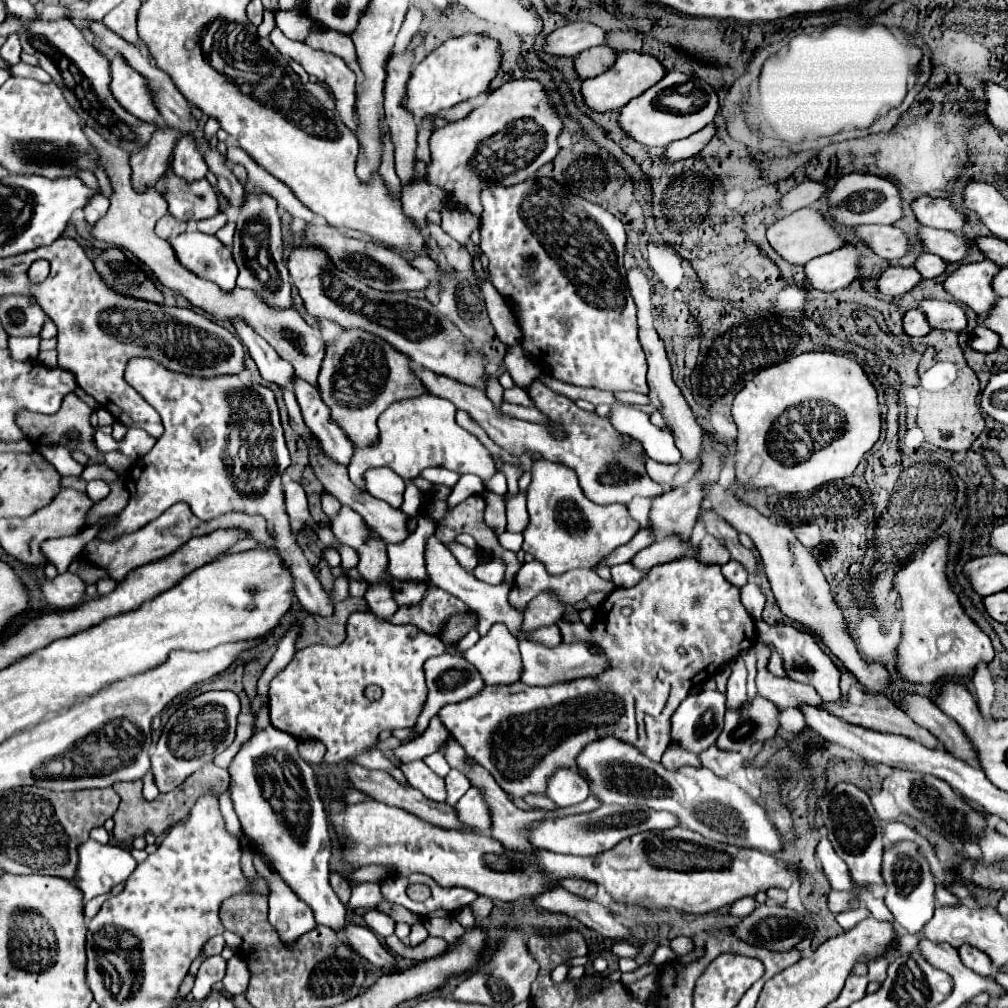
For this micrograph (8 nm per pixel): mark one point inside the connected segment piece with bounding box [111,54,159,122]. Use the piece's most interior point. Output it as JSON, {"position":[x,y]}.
{"position":[130,87]}

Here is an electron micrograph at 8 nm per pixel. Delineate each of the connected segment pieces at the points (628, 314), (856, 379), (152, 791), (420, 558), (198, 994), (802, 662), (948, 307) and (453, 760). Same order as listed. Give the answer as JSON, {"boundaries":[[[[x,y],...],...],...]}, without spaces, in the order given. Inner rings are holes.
{"boundaries":[[[[523,180],[513,186],[489,184],[481,190],[481,250],[489,260],[489,278],[511,304],[523,332],[521,346],[553,378],[609,392],[633,390],[649,394],[647,362],[637,338],[637,306],[631,298],[623,254],[625,230],[603,206],[565,190],[557,180]]],[[[833,350],[823,352],[803,352],[781,364],[761,370],[753,380],[749,380],[743,390],[733,400],[733,420],[739,428],[737,436],[737,454],[733,458],[737,480],[751,488],[773,486],[777,492],[809,492],[831,480],[847,478],[855,472],[865,452],[873,448],[881,432],[881,408],[879,394],[861,368],[861,364]],[[799,404],[807,404],[809,416],[807,426],[801,426],[799,432]],[[781,406],[787,406],[787,414],[781,412]]],[[[147,772],[145,774],[145,778],[143,778],[143,796],[147,798],[147,800],[153,800],[157,794],[159,794],[159,790],[157,790],[157,784],[153,782],[153,772]]],[[[423,512],[417,514],[417,528],[403,544],[389,544],[389,572],[399,580],[423,580],[425,576],[425,538],[435,536],[435,520]]],[[[211,956],[211,958],[207,958],[207,960],[201,964],[199,974],[197,974],[197,978],[195,978],[195,986],[193,986],[193,990],[191,990],[193,998],[195,998],[197,1002],[205,1000],[205,996],[209,996],[213,984],[219,982],[219,980],[223,980],[223,976],[225,976],[225,960],[223,960],[221,956]]],[[[789,624],[775,626],[775,628],[777,628],[777,636],[771,638],[771,648],[783,656],[785,670],[787,670],[789,678],[803,682],[803,684],[811,684],[813,688],[817,688],[823,702],[839,700],[839,672],[835,670],[833,660],[819,648],[817,640],[813,640],[813,636],[809,636],[809,632],[789,626]]],[[[923,300],[919,308],[925,312],[929,318],[929,324],[933,328],[943,328],[943,330],[965,330],[967,328],[967,316],[963,308],[955,302],[943,302],[943,300]]],[[[447,738],[447,752],[445,752],[445,758],[447,762],[451,764],[451,768],[463,768],[463,758],[465,758],[465,750],[453,740],[453,738]]]]}

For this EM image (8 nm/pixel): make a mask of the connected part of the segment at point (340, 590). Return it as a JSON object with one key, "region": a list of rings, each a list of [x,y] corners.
{"region":[[[341,576],[341,578],[335,582],[335,592],[331,594],[331,600],[333,600],[333,602],[339,602],[339,600],[343,600],[343,598],[347,598],[347,596],[349,596],[349,592],[347,592],[347,578]]]}

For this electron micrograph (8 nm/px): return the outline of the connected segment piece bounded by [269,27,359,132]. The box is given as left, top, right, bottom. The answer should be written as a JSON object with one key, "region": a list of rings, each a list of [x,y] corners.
{"region":[[[273,28],[273,32],[269,34],[269,40],[273,42],[273,46],[283,56],[291,56],[293,60],[297,60],[307,74],[313,74],[317,76],[319,82],[327,84],[331,88],[331,94],[335,98],[335,112],[337,116],[343,120],[343,124],[357,132],[359,128],[359,122],[357,122],[357,110],[355,110],[355,102],[357,102],[357,94],[355,94],[355,74],[347,68],[347,64],[339,58],[339,56],[333,56],[333,54],[327,54],[327,52],[321,52],[321,50],[315,50],[315,48],[309,48],[305,42],[293,42],[293,40],[287,40],[279,28]]]}

